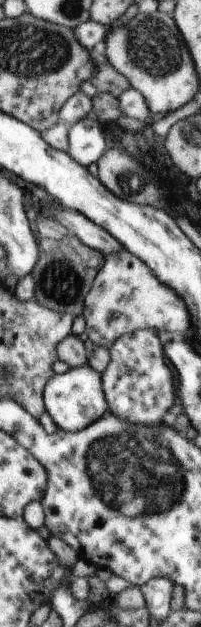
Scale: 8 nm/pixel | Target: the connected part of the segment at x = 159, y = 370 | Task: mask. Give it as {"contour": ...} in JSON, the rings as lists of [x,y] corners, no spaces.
{"contour":[[[155,330],[125,334],[112,347],[111,365],[104,373],[104,388],[108,395],[110,411],[121,419],[141,426],[164,430],[165,417],[177,405],[177,382],[173,367],[167,365],[166,347]]]}

